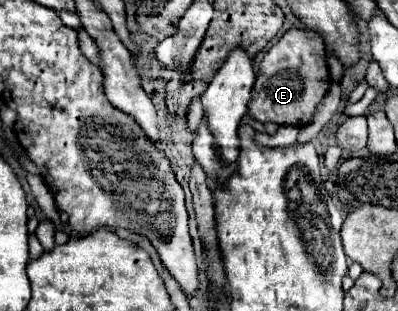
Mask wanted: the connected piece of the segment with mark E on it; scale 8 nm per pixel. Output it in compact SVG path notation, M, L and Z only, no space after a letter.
M288 30L262 58L248 110L260 122L306 126L330 88L330 72L322 38L308 30Z

